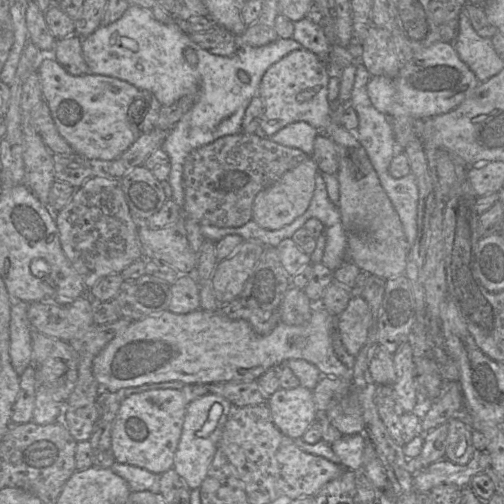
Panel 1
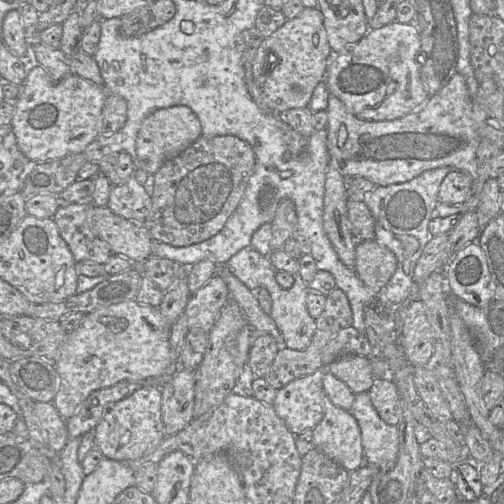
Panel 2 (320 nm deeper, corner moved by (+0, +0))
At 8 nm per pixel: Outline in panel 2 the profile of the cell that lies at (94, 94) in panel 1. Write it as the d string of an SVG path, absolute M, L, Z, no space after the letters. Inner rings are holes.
M41 65L35 66L27 73L20 87L20 95L15 102L16 109L11 127L18 147L27 158L35 162L45 162L82 151L100 135L100 123L107 93L104 86L99 86L75 74L55 81Z

